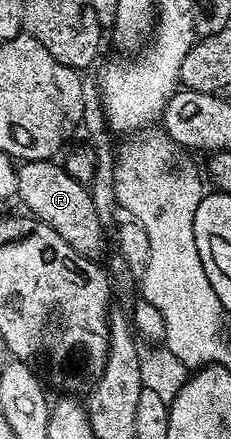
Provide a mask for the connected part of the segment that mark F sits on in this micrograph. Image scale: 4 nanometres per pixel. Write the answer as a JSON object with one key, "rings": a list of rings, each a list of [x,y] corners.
{"rings":[[[28,160],[16,168],[18,177],[17,199],[26,203],[25,211],[35,220],[44,222],[84,258],[101,261],[102,251],[108,248],[108,232],[97,217],[91,189],[85,183],[70,177],[65,167],[54,160]]]}

